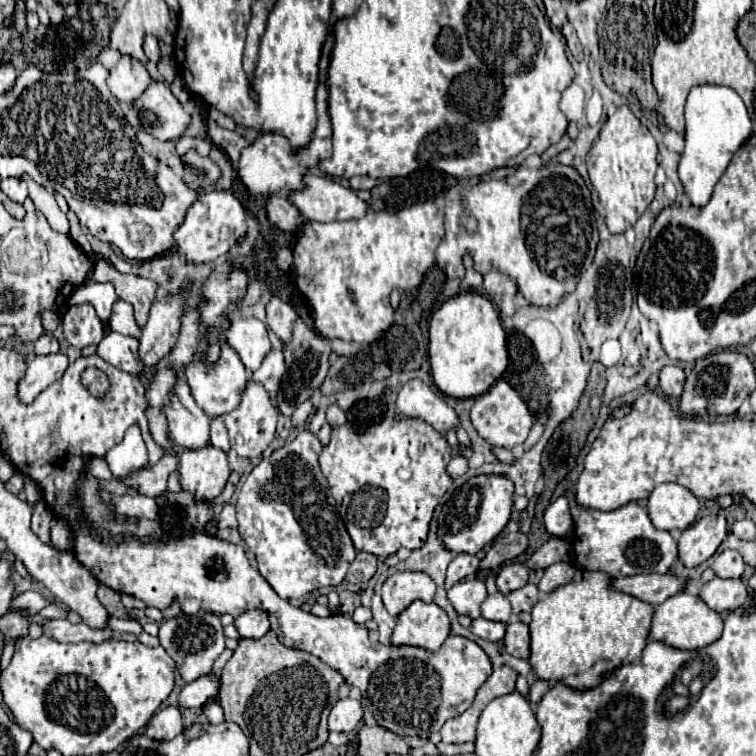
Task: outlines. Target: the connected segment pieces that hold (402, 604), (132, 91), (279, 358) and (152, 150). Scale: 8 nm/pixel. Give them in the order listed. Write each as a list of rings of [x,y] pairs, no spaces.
[[[395,572],[383,584],[383,604],[391,616],[399,616],[413,600],[433,602],[435,582],[425,572]]]
[[[121,56],[117,66],[111,68],[107,86],[111,94],[121,102],[131,106],[149,86],[151,76],[143,62],[133,60],[131,56]]]
[[[271,350],[267,354],[267,358],[263,360],[263,364],[251,376],[253,382],[261,382],[265,386],[265,390],[269,392],[271,402],[273,402],[275,408],[277,408],[277,390],[279,390],[279,384],[281,384],[283,374],[285,374],[283,352],[281,350]]]
[[[137,132],[137,140],[141,142],[143,150],[145,150],[147,154],[155,156],[159,162],[163,162],[163,164],[167,164],[167,166],[171,166],[171,168],[181,166],[181,158],[177,156],[173,142],[161,142],[161,140],[145,134],[145,132]]]

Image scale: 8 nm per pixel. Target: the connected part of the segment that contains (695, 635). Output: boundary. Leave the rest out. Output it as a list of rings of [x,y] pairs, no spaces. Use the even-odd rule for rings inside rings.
[[[679,592],[655,608],[653,622],[649,628],[649,640],[663,642],[677,650],[697,650],[713,644],[723,632],[723,618],[713,612],[699,596],[689,592]]]

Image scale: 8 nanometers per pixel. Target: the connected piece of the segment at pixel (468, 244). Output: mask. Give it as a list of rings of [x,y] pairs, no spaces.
[[[547,164],[539,170],[527,166],[517,168],[515,174],[505,178],[489,178],[479,184],[459,182],[445,196],[445,238],[441,240],[435,260],[447,278],[463,278],[463,256],[471,256],[473,268],[479,274],[491,270],[507,274],[517,284],[517,294],[533,306],[555,308],[563,294],[575,290],[577,280],[589,268],[599,242],[593,226],[591,194],[579,172],[563,164]]]

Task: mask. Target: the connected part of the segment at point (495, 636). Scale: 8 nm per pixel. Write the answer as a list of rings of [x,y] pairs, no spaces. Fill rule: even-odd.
[[[477,618],[473,620],[471,628],[469,628],[475,636],[483,638],[483,640],[489,640],[489,642],[499,642],[503,640],[505,636],[505,624],[501,622],[491,622],[491,620],[485,620],[485,618]]]

